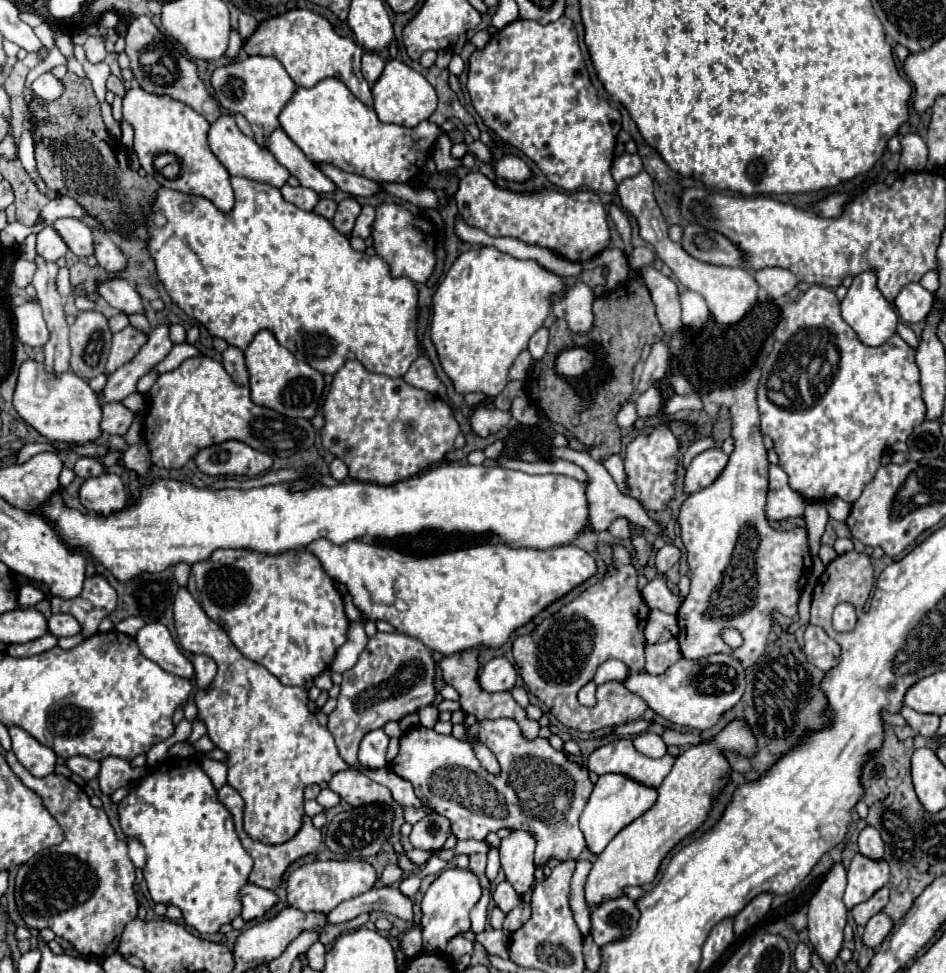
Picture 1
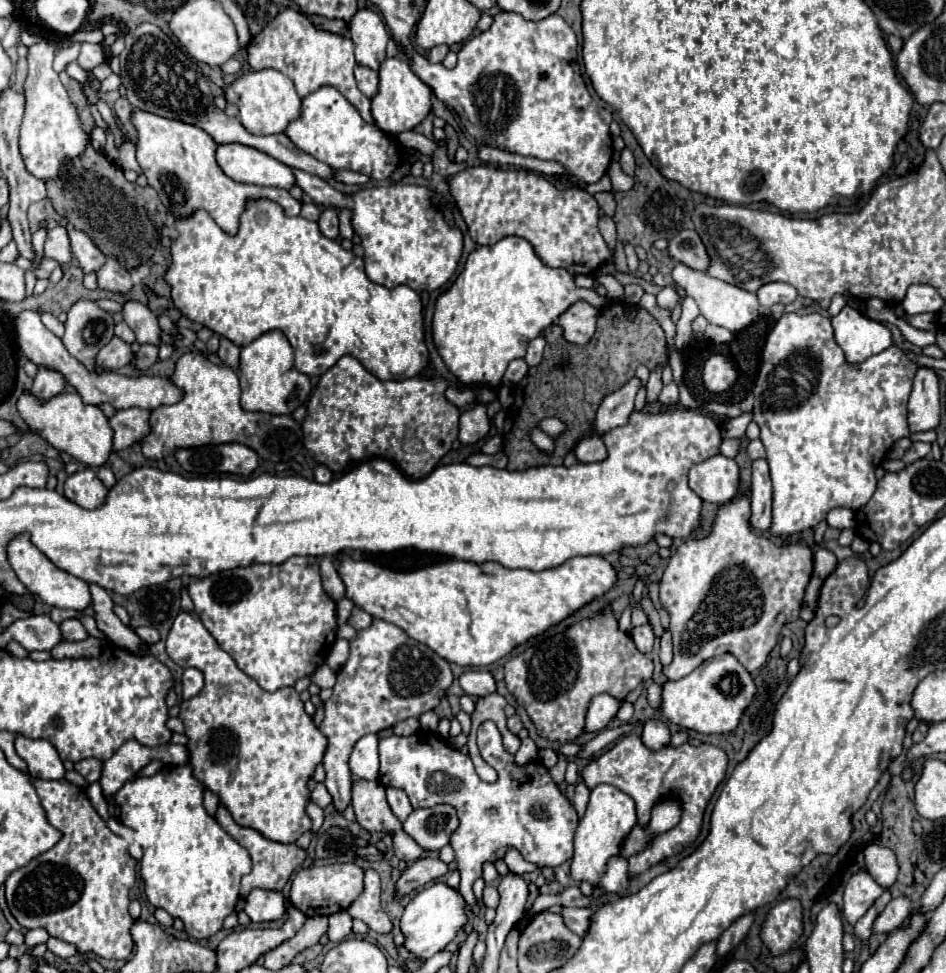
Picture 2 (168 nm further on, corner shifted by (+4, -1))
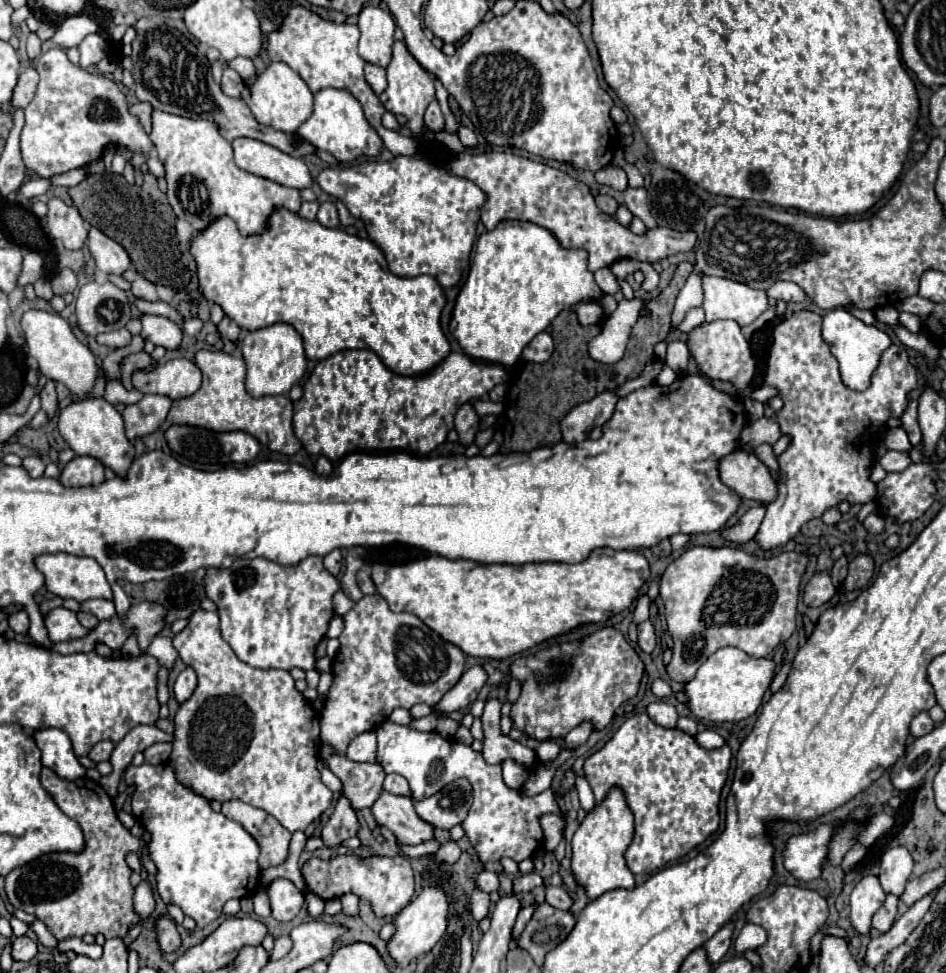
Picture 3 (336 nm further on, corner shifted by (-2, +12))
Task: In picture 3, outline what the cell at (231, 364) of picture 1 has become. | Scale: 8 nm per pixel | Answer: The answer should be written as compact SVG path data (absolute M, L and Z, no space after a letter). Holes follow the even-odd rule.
M224 315L224 319L222 319L220 325L218 325L218 331L220 331L220 335L222 335L224 339L236 343L236 341L240 339L240 331L242 331L242 329L240 329L240 327L230 319L230 317Z

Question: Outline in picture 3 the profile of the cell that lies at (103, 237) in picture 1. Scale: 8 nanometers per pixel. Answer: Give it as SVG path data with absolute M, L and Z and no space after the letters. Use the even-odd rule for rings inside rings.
M128 269L122 273L122 277L132 285L130 291L134 297L144 297L144 299L150 299L150 301L156 301L158 299L158 293L154 289L154 285L150 281L146 281L138 271L134 269Z

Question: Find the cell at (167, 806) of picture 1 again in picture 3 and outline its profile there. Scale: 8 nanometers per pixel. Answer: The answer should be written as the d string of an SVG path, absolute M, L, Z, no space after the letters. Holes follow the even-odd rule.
M172 763L128 765L124 779L128 787L134 787L132 813L150 833L146 847L156 865L156 887L164 903L178 905L198 927L206 927L222 915L228 899L256 893L260 881L258 843L242 825L212 811L206 797L180 783Z

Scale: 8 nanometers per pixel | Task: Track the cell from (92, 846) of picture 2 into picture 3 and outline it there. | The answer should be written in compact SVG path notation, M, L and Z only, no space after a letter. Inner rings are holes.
M42 767L40 783L54 803L82 827L84 849L80 853L46 853L10 871L6 875L6 895L10 903L16 909L36 915L42 923L46 923L58 941L82 937L86 933L102 933L106 939L124 939L140 921L140 915L132 905L132 869L126 863L126 855L138 853L142 849L142 839L134 837L120 823L112 799L88 777L68 781L60 779L52 769Z

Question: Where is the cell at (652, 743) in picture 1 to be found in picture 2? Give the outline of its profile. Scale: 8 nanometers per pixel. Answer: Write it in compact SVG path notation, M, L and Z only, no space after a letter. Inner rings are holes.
M648 720L644 722L644 732L642 732L642 742L650 750L660 750L670 742L670 730L662 720Z

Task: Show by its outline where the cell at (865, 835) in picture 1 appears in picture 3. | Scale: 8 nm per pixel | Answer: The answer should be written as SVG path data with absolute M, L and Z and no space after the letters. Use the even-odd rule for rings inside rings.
M890 847L880 857L880 885L886 893L900 895L912 873L912 857L906 847Z

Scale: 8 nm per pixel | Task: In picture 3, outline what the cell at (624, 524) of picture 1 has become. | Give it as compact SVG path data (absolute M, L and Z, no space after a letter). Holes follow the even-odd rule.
M640 595L636 601L636 609L634 609L634 623L646 621L648 611L650 611L650 599L648 599L648 595Z

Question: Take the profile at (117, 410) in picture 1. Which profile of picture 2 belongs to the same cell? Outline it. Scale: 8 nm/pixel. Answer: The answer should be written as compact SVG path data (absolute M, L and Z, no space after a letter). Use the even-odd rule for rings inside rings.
M128 408L118 410L110 418L110 426L114 430L114 450L130 448L136 442L142 442L150 430L150 410L144 408Z

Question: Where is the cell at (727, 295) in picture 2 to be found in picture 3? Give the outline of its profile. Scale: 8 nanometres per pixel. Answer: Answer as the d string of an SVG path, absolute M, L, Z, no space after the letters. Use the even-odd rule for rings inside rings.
M702 275L702 285L706 311L704 323L712 323L716 319L732 319L738 325L748 325L768 309L766 293L744 283L726 277Z

